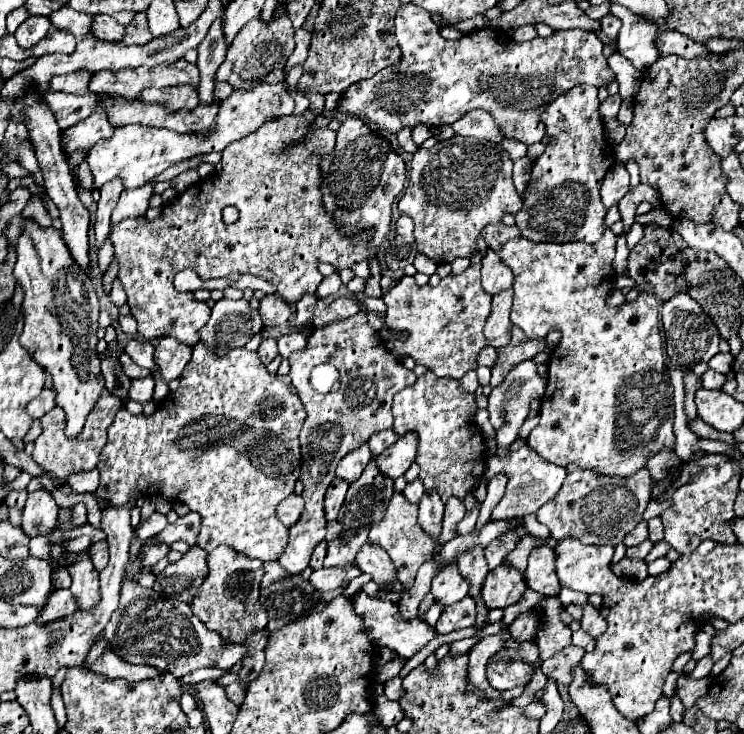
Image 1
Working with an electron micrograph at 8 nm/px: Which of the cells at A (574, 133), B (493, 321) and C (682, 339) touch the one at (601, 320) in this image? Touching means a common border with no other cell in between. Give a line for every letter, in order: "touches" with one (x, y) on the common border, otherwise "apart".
A: touches (562, 242)
B: touches (512, 306)
C: touches (660, 322)

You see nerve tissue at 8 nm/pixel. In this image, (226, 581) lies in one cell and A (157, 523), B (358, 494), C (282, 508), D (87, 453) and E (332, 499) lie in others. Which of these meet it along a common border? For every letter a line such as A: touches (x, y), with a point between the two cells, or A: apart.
A: apart
B: apart
C: apart
D: apart
E: apart

